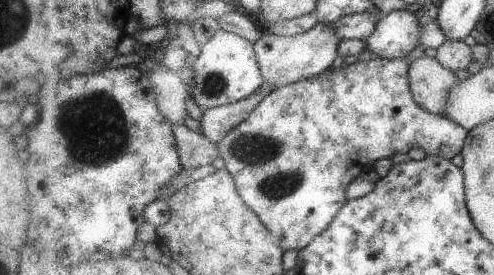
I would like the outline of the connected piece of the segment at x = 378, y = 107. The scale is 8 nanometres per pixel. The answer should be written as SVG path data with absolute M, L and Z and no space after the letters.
M377 58L370 61L360 61L354 64L343 65L338 70L333 67L325 70L322 74L303 80L281 89L273 91L257 106L257 109L228 136L219 142L222 147L222 157L227 163L226 168L235 176L239 193L243 199L261 216L267 227L280 239L283 249L286 251L304 250L317 236L320 236L337 219L343 208L350 202L348 196L349 186L359 179L365 171L373 171L373 165L379 159L395 157L399 153L409 153L415 147L422 147L431 156L443 156L447 159L455 159L459 153L463 154L470 131L455 120L447 119L443 115L437 115L427 111L426 108L415 99L412 83L410 80L410 69L412 63L405 58L389 59Z

